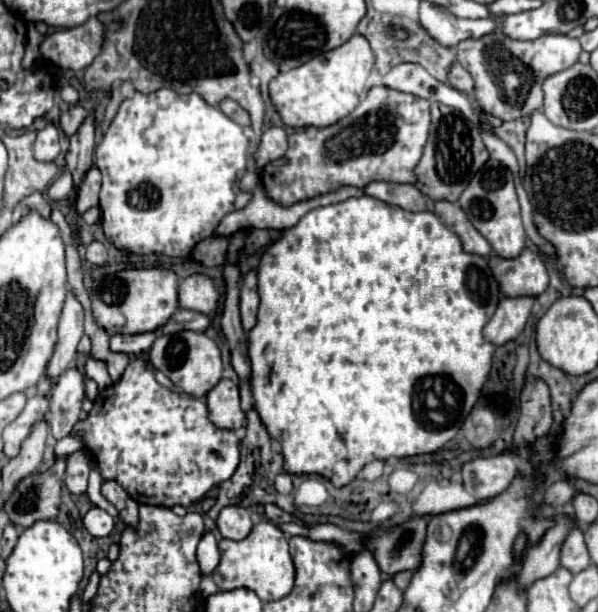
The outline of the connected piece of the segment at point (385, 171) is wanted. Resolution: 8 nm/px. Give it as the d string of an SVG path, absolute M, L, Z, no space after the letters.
M385 85L371 87L359 107L339 123L291 133L287 153L263 167L263 187L271 201L289 207L345 185L365 187L373 181L415 183L415 167L427 141L429 123L429 101Z

